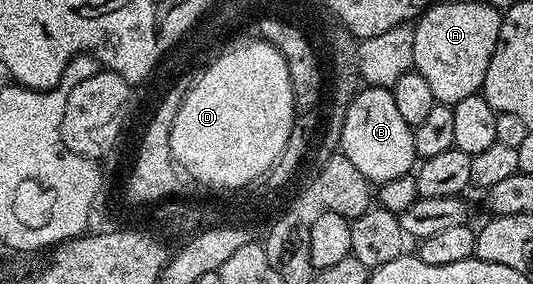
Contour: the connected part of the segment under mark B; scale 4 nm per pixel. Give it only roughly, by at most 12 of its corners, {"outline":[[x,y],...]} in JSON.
{"outline":[[366,85],[340,151],[374,185],[415,170],[391,88]]}

